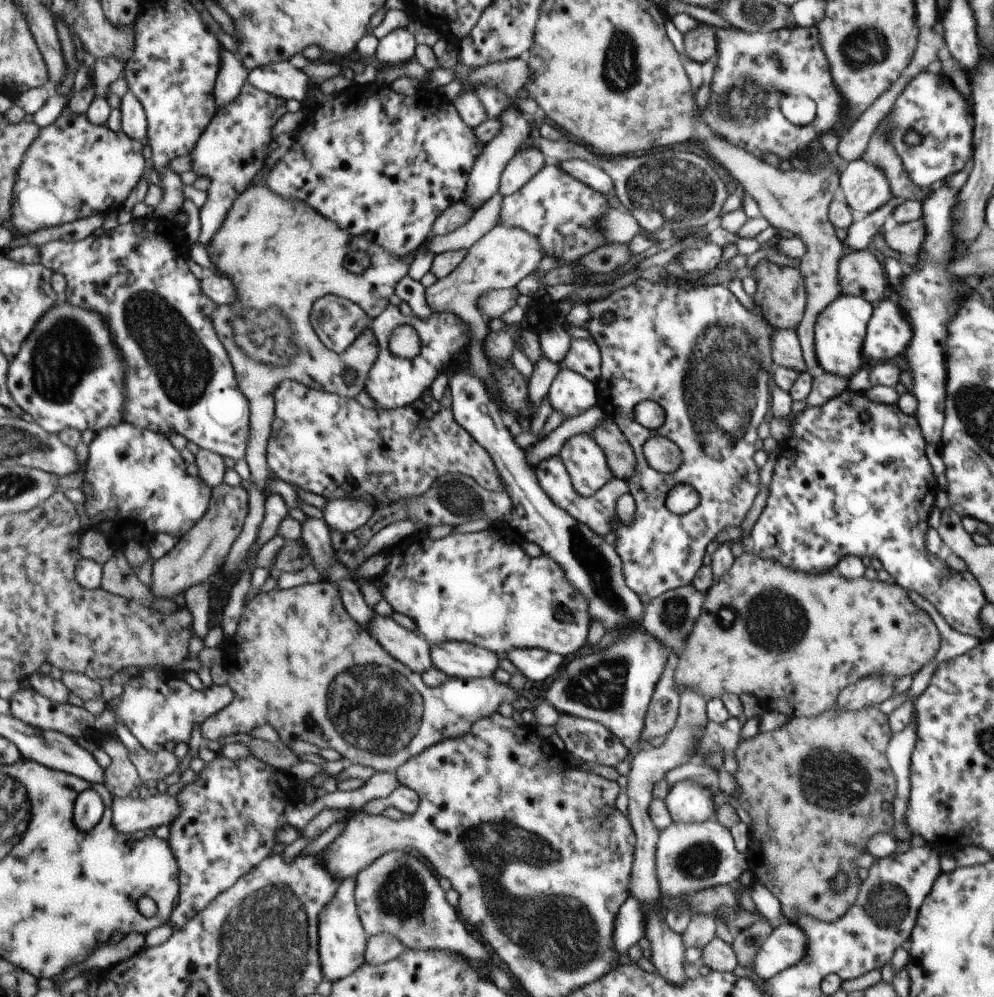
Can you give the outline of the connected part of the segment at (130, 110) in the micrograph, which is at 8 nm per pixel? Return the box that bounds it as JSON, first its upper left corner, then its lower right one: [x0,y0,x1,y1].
[119,89,148,140]

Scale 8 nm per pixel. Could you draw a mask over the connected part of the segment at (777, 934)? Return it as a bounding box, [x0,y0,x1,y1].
[753,919,808,981]

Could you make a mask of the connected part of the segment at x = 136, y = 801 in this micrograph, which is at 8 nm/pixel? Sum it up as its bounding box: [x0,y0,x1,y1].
[112,792,181,834]

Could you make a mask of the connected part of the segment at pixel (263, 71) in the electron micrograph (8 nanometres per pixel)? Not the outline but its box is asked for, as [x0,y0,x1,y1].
[248,61,311,104]

